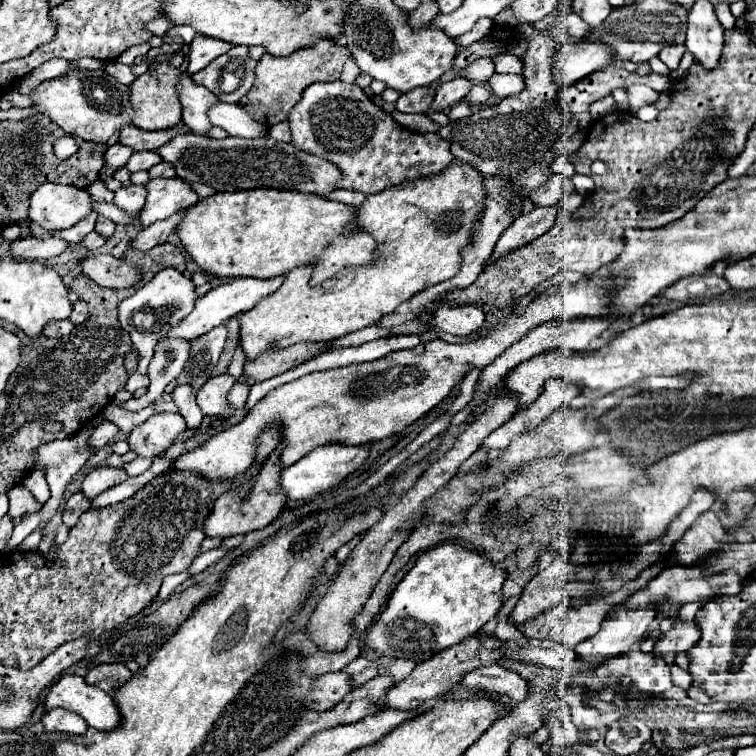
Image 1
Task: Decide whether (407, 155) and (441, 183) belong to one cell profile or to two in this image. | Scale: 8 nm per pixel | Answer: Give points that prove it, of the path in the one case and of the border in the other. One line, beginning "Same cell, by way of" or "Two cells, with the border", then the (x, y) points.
Two cells, with the border (368, 195), (377, 194), (386, 188), (396, 186), (396, 184), (400, 185), (400, 182), (439, 174), (455, 159)

